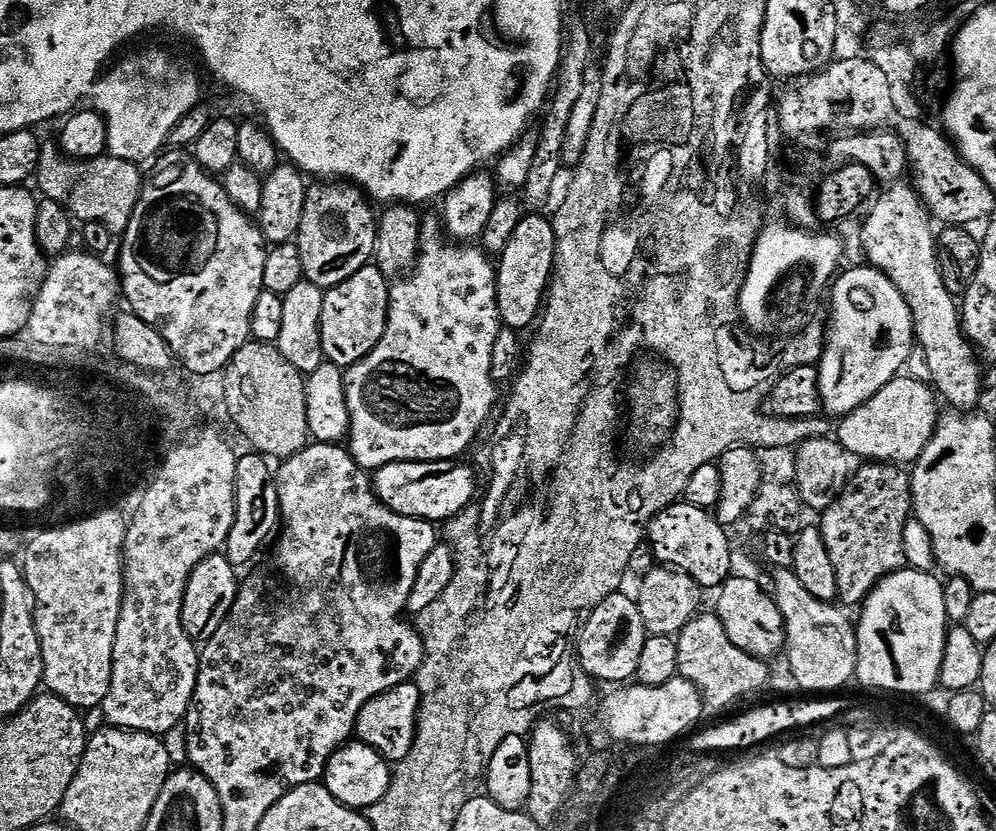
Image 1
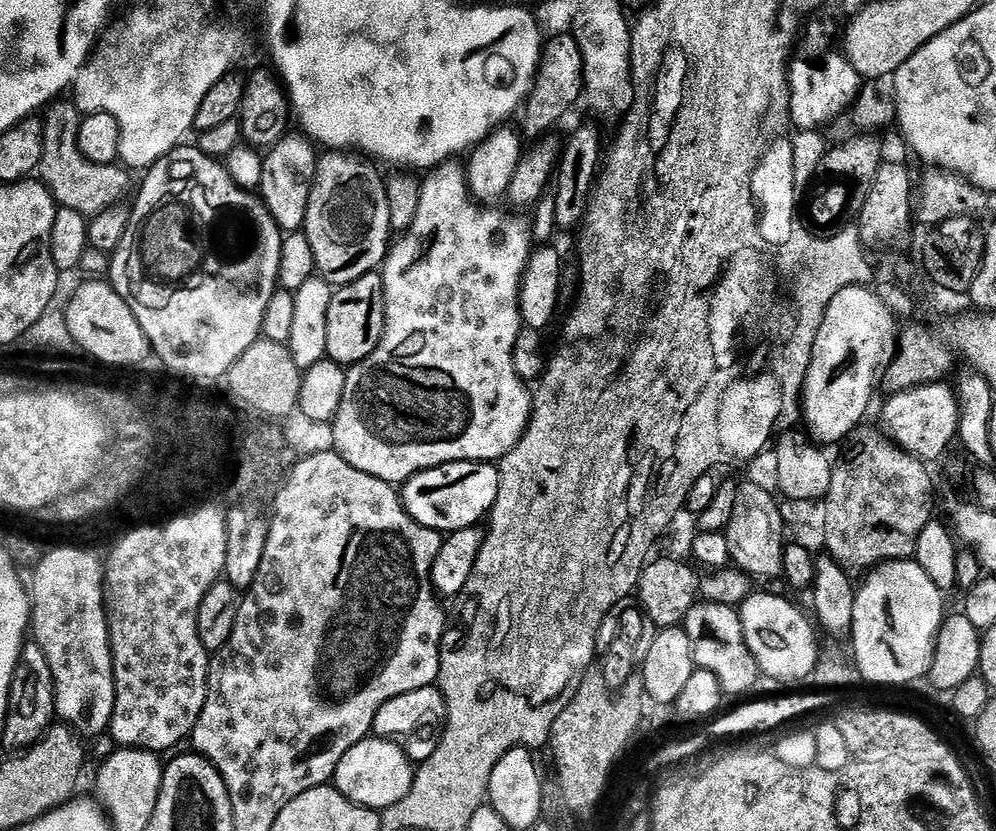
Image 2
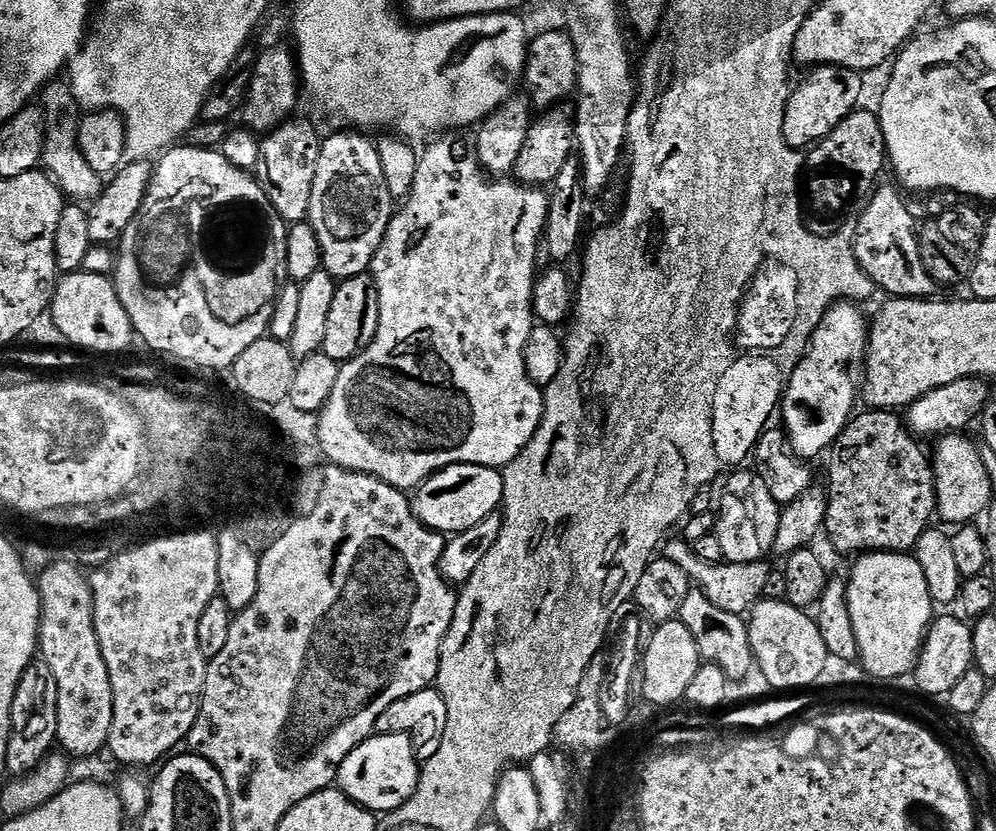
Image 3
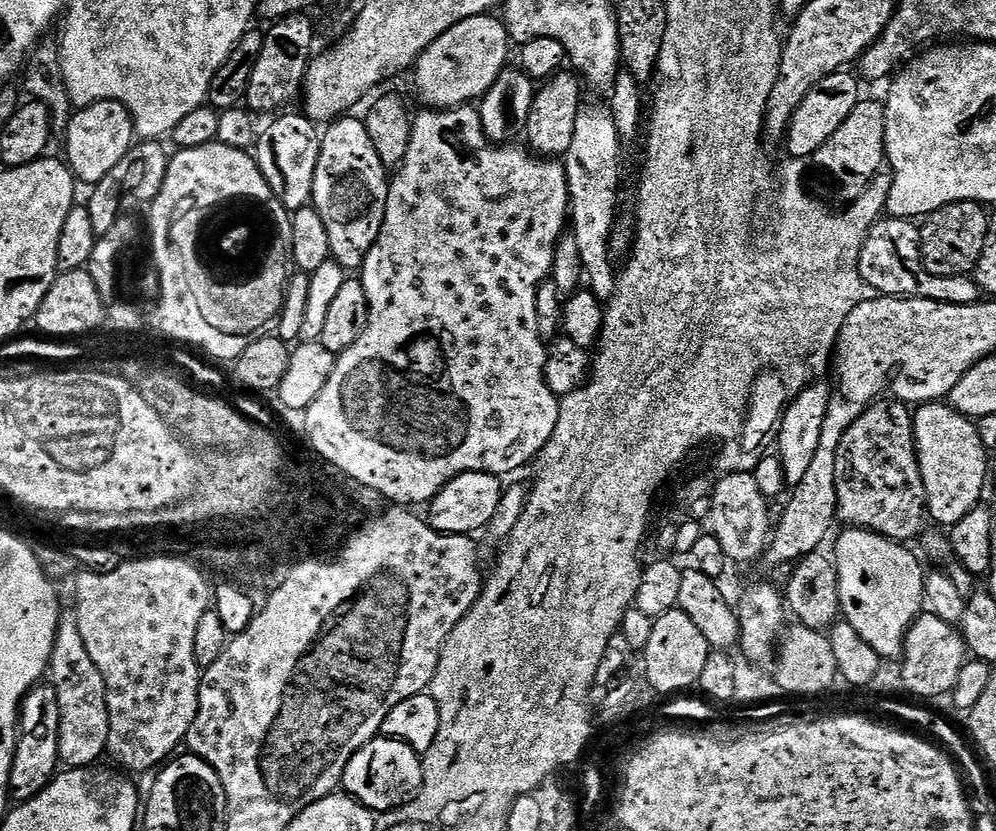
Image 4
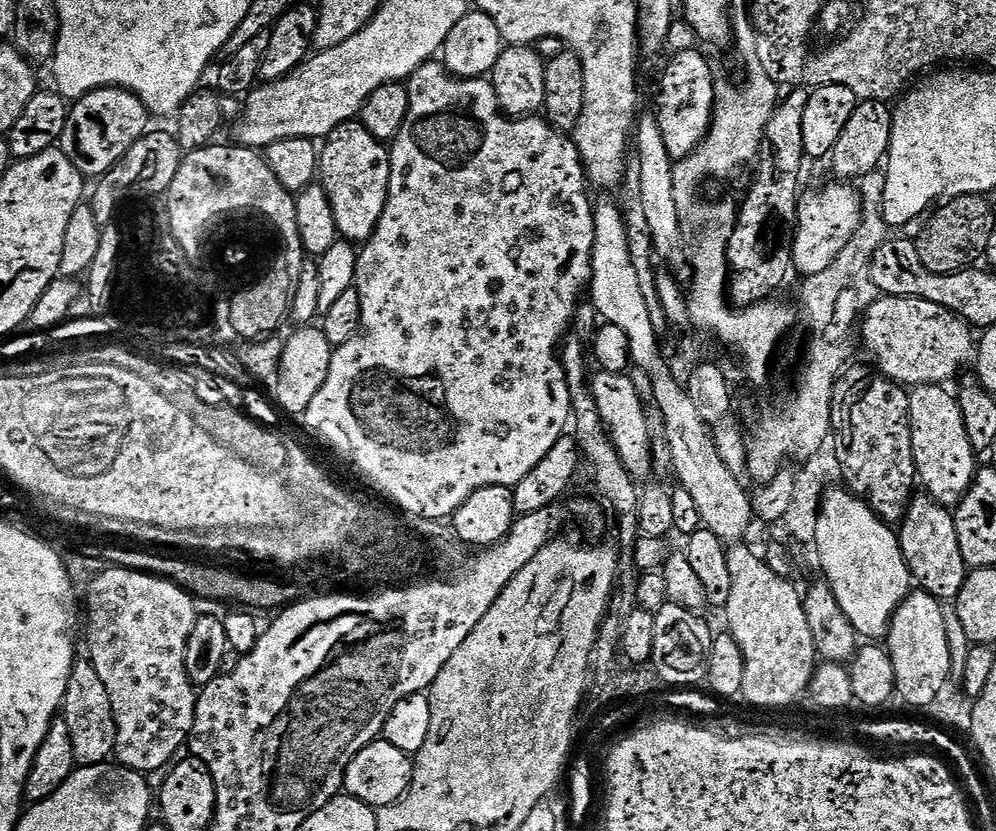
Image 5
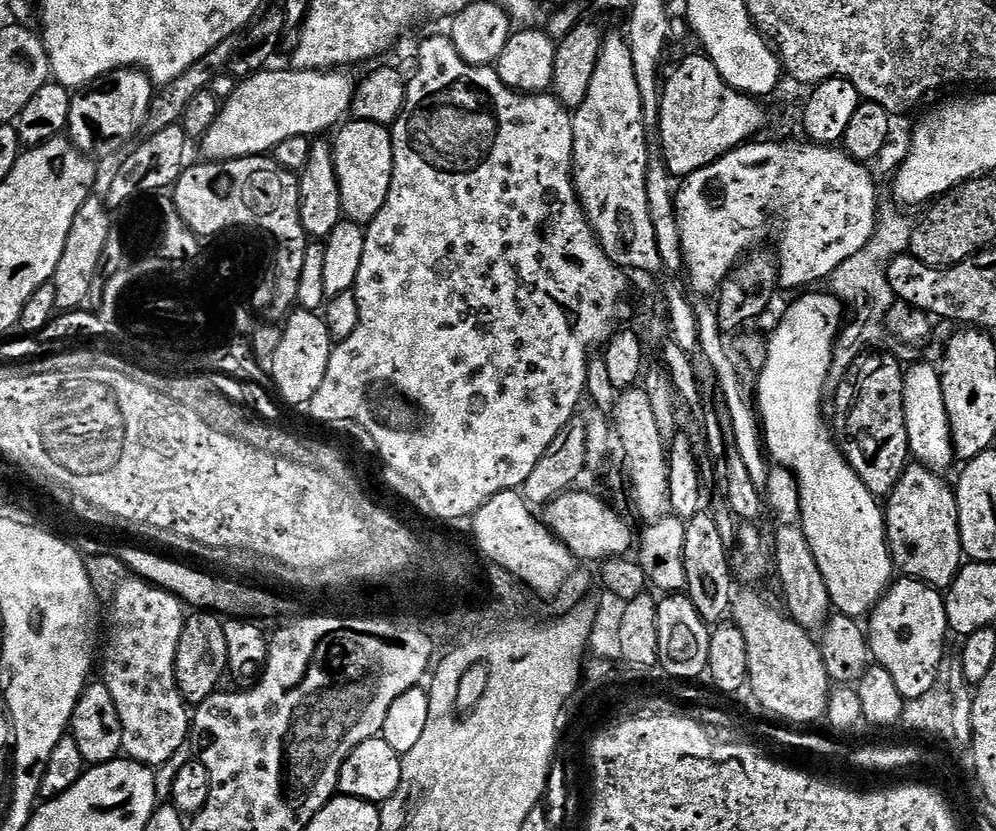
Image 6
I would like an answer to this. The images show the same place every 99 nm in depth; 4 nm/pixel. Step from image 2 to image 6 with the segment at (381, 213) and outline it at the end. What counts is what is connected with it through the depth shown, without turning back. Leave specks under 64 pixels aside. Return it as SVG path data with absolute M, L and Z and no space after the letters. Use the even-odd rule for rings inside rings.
M352 118L336 134L332 153L338 174L340 211L355 224L367 226L376 217L378 210L382 210L390 194L390 182L394 170L392 133L385 125Z

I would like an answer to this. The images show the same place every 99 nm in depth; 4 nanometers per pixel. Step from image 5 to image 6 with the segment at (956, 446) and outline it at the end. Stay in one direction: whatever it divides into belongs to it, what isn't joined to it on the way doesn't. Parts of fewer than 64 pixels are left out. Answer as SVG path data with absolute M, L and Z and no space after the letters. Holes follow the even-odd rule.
M935 363L912 364L904 368L904 409L911 459L937 474L946 473L947 468L954 464L952 431L946 414L946 404L942 398L940 369Z

